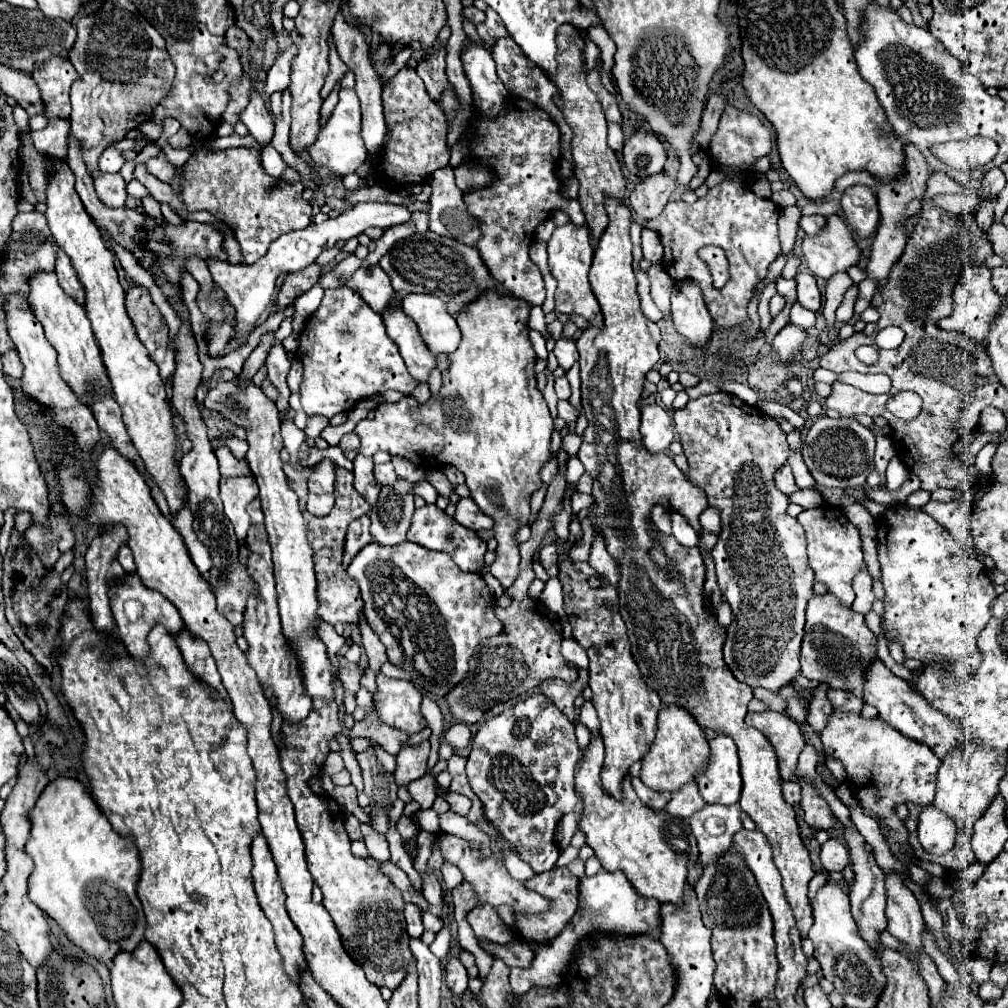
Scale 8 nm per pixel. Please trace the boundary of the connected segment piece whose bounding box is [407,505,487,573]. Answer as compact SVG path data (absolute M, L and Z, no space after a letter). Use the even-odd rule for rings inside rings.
M423 505L419 509L415 509L413 515L413 523L411 529L407 533L407 539L411 543L423 545L425 549L433 549L433 551L445 551L453 557L453 561L463 569L463 571L479 571L483 567L483 557L487 551L487 543L471 529L459 525L453 517L447 517L445 511L441 511L437 505Z

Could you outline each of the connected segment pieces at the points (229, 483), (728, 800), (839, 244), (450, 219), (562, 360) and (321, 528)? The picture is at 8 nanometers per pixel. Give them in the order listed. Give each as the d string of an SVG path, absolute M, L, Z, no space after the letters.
M223 477L221 479L221 499L225 505L225 515L235 527L237 539L243 541L249 529L249 515L245 507L257 497L255 477Z
M717 735L709 741L711 753L707 759L707 769L699 773L699 793L707 803L735 805L741 795L741 775L739 757L731 737Z
M829 215L819 237L803 237L803 255L809 269L823 279L859 263L857 241L839 215Z
M449 165L437 169L431 175L431 185L433 195L429 211L429 229L443 237L451 237L463 245L475 247L481 235L479 219L467 211L463 193L455 185L453 169Z
M561 337L555 341L553 353L563 369L571 369L571 365L579 359L579 353L575 349L575 339L567 339L567 337Z
M335 467L335 507L331 509L329 515L325 517L315 517L307 513L305 503L307 503L307 477L301 481L287 481L291 489L299 497L299 509L303 509L303 517L307 521L307 537L311 537L311 549L313 549L313 561L315 561L315 577L317 577L317 597L319 597L319 619L331 625L337 623L347 623L359 627L359 617L363 613L363 599L359 595L359 587L351 577L347 577L345 567L341 565L341 555L343 555L343 545L345 545L345 533L347 527L353 519L369 513L369 503L363 499L361 493L355 491L353 487L353 473Z

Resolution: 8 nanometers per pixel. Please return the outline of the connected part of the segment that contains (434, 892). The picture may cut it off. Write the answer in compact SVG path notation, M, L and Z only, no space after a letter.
M427 871L427 873L421 873L421 879L423 879L423 895L425 899L429 901L431 905L431 913L433 915L439 915L441 917L441 905L443 905L443 889L441 889L441 883L439 879L435 877L435 873Z

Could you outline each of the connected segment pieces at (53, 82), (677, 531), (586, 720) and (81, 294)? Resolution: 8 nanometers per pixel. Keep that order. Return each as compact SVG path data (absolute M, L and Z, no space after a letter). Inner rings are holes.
M51 57L51 61L45 61L43 67L39 65L31 77L41 89L41 97L45 103L45 117L69 119L71 113L69 89L77 77L71 61L63 57Z
M671 513L673 519L673 537L683 545L683 547L695 547L697 545L697 531L685 521L681 513Z
M592 700L584 702L581 707L579 721L583 723L590 731L600 733L600 724Z
M57 249L59 255L57 255L57 267L55 267L55 273L57 273L57 279L59 279L59 285L63 287L63 291L67 291L69 297L73 297L75 301L79 301L79 305L85 307L85 289L81 285L81 281L77 279L77 273L69 261L69 257L65 255L63 249Z

